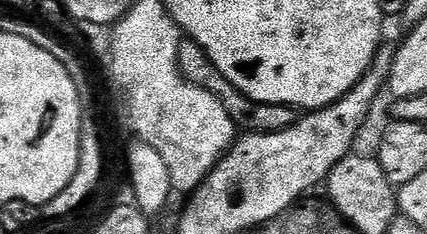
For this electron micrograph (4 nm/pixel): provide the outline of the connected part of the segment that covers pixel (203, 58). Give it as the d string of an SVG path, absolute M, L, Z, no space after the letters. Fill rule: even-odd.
M179 39L176 62L182 77L192 86L196 86L200 90L208 90L208 94L215 96L224 106L224 110L228 110L228 118L232 118L235 129L241 130L243 133L276 134L280 130L288 130L300 118L299 113L293 108L283 104L256 102L240 90L236 90L236 86L232 86L232 82L228 82L228 78L224 78L224 74L220 74L220 70L216 70L212 58L208 58L208 54L204 54L204 50L194 40Z

